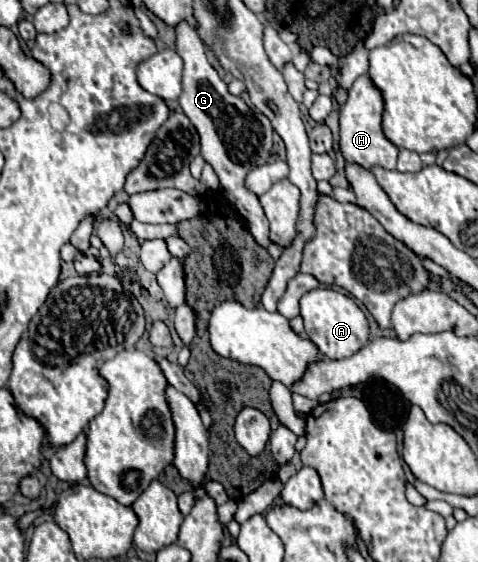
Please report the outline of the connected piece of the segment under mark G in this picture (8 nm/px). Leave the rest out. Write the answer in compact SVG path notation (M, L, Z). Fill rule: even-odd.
M185 20L175 26L175 46L177 54L185 62L183 70L183 94L179 104L191 124L195 124L199 138L201 138L201 156L215 168L221 180L221 192L225 194L227 202L249 220L249 232L253 238L267 248L269 240L269 222L263 214L259 198L245 186L245 176L255 168L263 166L271 160L273 152L273 128L261 112L253 112L239 96L233 96L227 90L227 84L219 78L217 70L209 64L205 46L197 34L197 30L187 24Z

